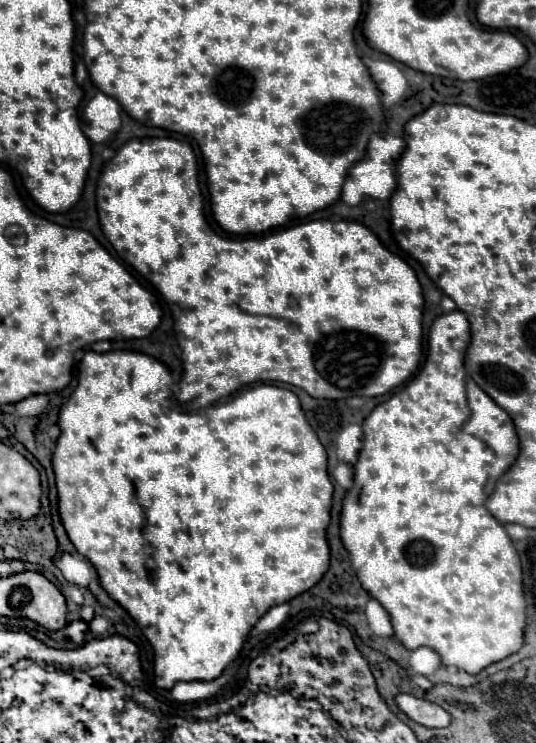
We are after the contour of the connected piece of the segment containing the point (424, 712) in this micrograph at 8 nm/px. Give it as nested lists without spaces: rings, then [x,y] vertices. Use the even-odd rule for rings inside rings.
[[[400,693],[396,697],[396,703],[410,719],[414,719],[416,723],[422,723],[426,727],[448,727],[452,723],[450,713],[432,701],[418,699],[408,693]]]

